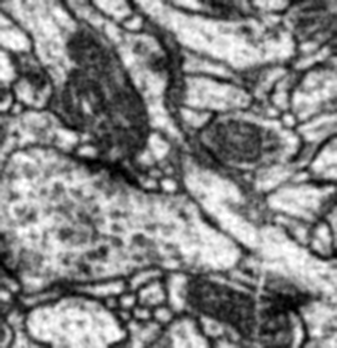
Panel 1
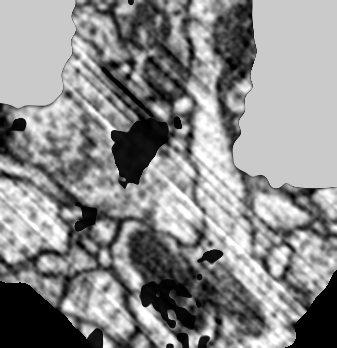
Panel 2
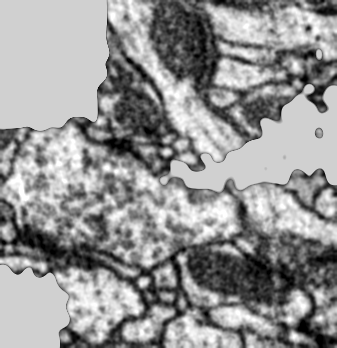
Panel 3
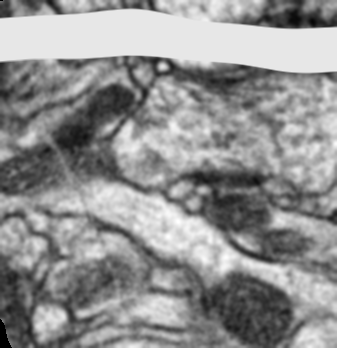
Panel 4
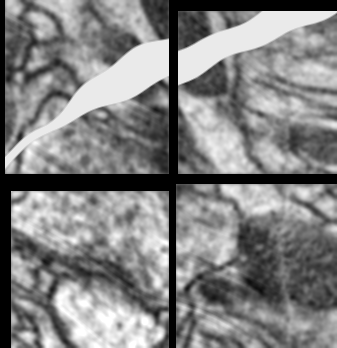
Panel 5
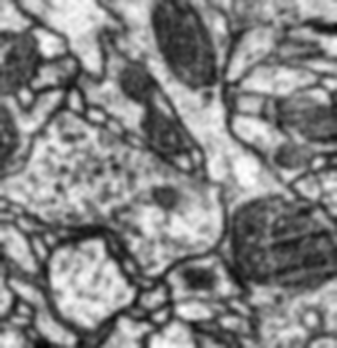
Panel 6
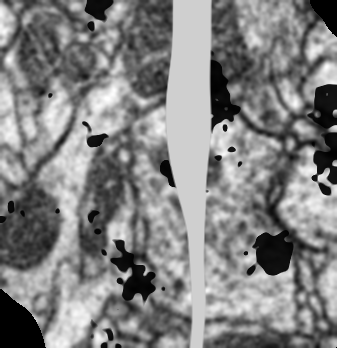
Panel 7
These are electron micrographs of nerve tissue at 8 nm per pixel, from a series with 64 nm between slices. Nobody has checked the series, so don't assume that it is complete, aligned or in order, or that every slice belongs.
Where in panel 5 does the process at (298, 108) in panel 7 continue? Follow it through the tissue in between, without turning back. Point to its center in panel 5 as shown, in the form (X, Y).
(220, 327)

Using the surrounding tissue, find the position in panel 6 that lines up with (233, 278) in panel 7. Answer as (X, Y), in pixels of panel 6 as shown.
(59, 173)

